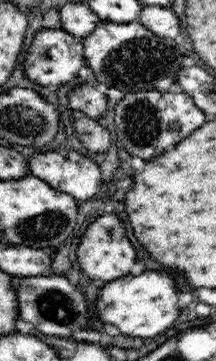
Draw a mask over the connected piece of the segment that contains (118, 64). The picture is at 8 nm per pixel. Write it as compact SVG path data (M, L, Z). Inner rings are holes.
M101 21L97 28L80 41L84 46L84 58L91 67L94 78L109 88L138 94L154 90L169 92L177 89L177 74L183 68L183 54L177 50L177 42L157 36L141 22L116 23Z

